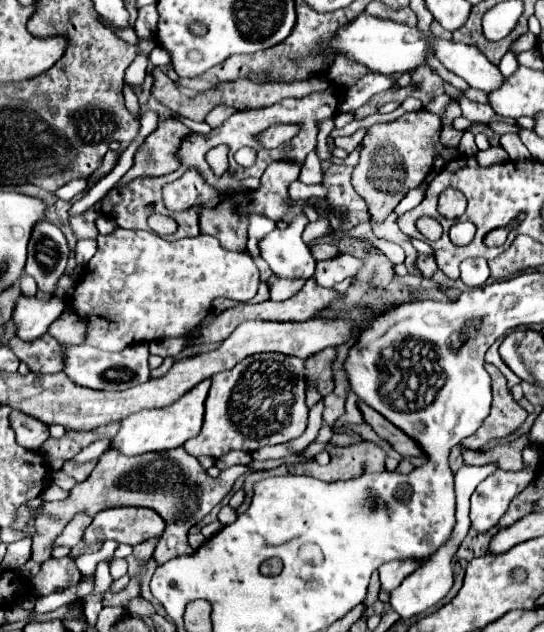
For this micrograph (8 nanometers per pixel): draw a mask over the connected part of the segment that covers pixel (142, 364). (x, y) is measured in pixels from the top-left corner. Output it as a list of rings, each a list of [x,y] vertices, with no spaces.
[[[59,342],[63,348],[63,372],[71,378],[73,384],[85,386],[85,388],[101,388],[101,390],[127,390],[137,384],[147,382],[149,376],[149,350],[145,342],[131,344],[129,348],[113,354],[113,352],[103,352],[93,346],[73,346],[67,342]]]

